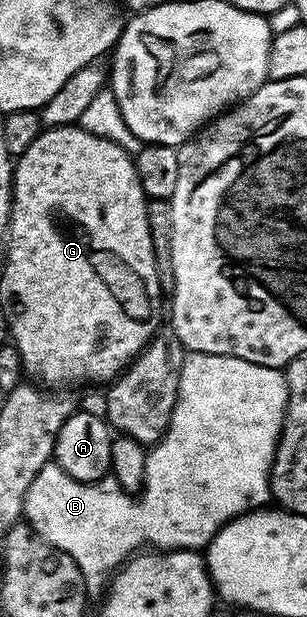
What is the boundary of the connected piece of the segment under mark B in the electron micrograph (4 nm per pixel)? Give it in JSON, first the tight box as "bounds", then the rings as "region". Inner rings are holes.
{"bounds":[23,353,287,594],"region":[[[187,353],[183,359],[183,370],[179,380],[179,397],[175,401],[175,410],[171,416],[167,434],[159,440],[158,445],[148,452],[143,488],[138,496],[126,493],[121,487],[121,483],[110,475],[99,481],[78,481],[70,477],[60,465],[48,463],[45,467],[41,467],[41,471],[37,471],[37,479],[33,479],[33,483],[29,483],[29,491],[25,495],[25,503],[23,504],[23,517],[26,524],[30,525],[32,531],[47,545],[60,549],[63,553],[68,553],[75,560],[75,565],[81,567],[81,575],[88,590],[92,594],[100,594],[104,590],[107,576],[114,574],[115,570],[136,551],[147,546],[154,547],[159,551],[169,549],[202,550],[210,545],[222,525],[228,525],[234,517],[240,517],[242,513],[264,508],[272,500],[271,464],[275,461],[275,448],[279,442],[279,432],[283,429],[283,413],[286,410],[287,378],[280,370],[261,367],[257,363],[249,363],[245,359],[237,359],[236,357]]]}

